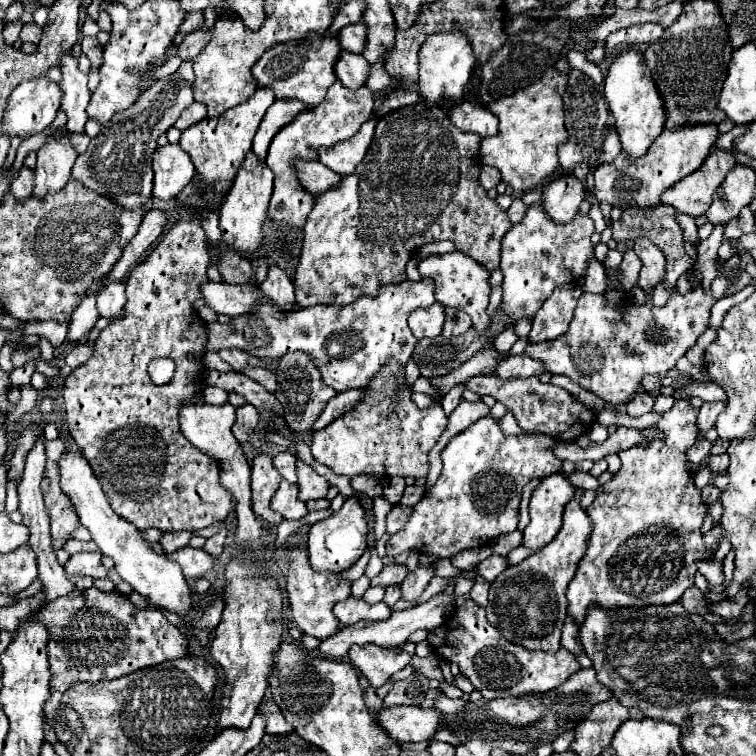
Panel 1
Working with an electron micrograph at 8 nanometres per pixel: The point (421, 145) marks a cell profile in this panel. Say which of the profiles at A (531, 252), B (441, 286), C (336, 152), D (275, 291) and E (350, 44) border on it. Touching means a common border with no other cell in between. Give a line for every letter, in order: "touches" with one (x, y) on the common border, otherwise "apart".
A: touches (500, 245)
B: touches (474, 260)
C: touches (366, 150)
D: touches (294, 292)
E: apart

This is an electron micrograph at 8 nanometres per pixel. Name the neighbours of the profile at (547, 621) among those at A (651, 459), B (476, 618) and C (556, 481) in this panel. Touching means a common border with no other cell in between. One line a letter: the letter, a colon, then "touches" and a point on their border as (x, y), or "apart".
A: touches (580, 560)
B: touches (513, 641)
C: touches (561, 523)

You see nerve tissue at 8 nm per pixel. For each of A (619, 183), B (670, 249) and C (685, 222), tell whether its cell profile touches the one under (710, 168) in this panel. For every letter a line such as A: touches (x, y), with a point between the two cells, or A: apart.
A: touches (686, 176)
B: touches (668, 205)
C: touches (685, 213)

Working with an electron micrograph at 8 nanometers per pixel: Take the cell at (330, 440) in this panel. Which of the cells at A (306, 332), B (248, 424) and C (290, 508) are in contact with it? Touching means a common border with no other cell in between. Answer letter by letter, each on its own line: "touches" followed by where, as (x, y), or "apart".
A: touches (382, 366)
B: apart
C: apart

